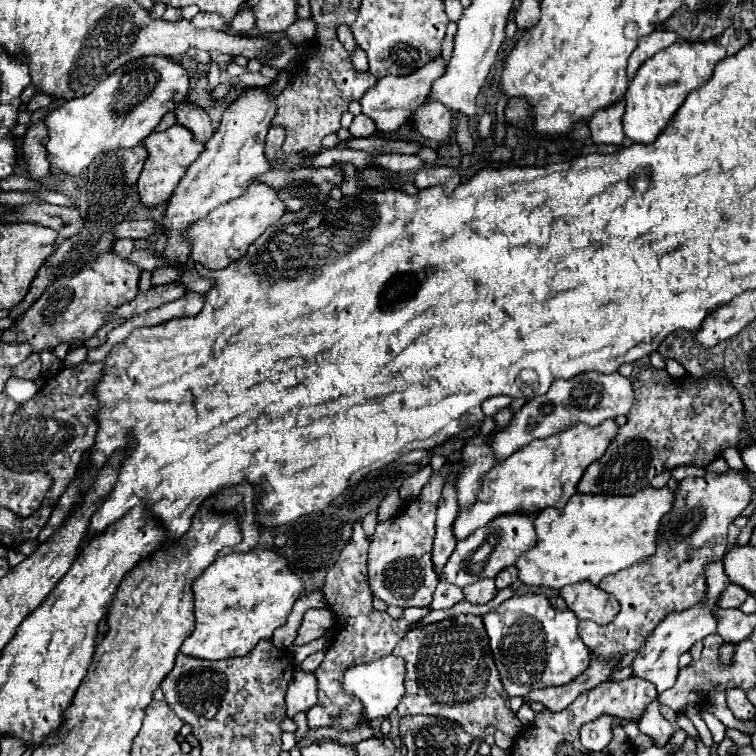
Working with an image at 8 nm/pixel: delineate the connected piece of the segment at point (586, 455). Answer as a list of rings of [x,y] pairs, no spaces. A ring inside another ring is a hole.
[[[607,419],[597,427],[589,425],[575,425],[569,427],[555,437],[537,439],[529,445],[523,445],[517,453],[507,457],[507,461],[495,465],[485,477],[481,493],[477,495],[477,503],[471,509],[461,509],[459,517],[455,521],[455,537],[465,539],[475,529],[487,525],[491,519],[495,519],[501,513],[533,513],[547,507],[563,509],[571,495],[577,493],[577,483],[585,469],[597,461],[607,445],[617,435],[617,423],[615,419]]]

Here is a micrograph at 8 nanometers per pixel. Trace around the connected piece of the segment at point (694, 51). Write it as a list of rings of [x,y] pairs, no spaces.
[[[729,27],[721,37],[705,41],[705,43],[687,43],[687,41],[677,41],[675,45],[663,49],[663,53],[655,53],[655,57],[647,59],[635,79],[629,83],[629,89],[625,93],[625,115],[623,115],[623,129],[629,139],[635,143],[653,143],[659,133],[665,131],[665,127],[673,121],[677,109],[683,105],[685,97],[707,83],[713,75],[715,65],[741,51],[747,43],[751,41],[747,31],[737,31]]]

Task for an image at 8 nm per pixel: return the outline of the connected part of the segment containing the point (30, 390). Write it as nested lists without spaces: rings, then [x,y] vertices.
[[[11,377],[11,379],[5,383],[5,393],[7,393],[7,397],[13,399],[13,401],[17,401],[17,403],[23,403],[23,401],[31,399],[38,391],[39,388],[35,385],[35,381],[29,381],[29,379]]]

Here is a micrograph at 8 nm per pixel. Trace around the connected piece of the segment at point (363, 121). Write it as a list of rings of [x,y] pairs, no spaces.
[[[357,115],[349,127],[349,131],[353,133],[353,137],[371,137],[375,135],[377,127],[375,123],[371,123],[371,117],[367,115]]]

